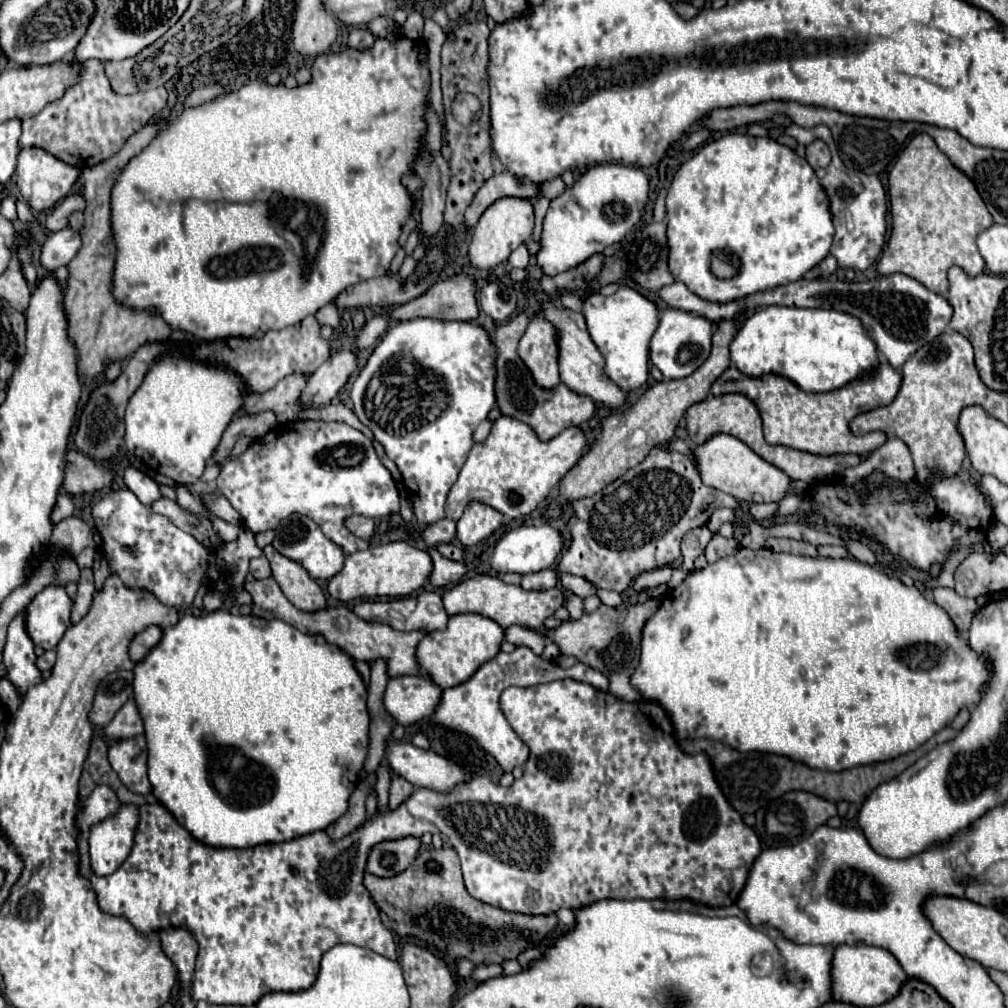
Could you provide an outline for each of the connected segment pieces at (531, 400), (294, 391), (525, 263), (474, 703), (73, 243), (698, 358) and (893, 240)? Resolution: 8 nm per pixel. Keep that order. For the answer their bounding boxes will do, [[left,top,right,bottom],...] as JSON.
[[495,312,595,440],[245,374,309,424],[506,244,529,273],[433,646,609,772],[41,228,83,272],[649,308,713,380],[877,132,993,294]]

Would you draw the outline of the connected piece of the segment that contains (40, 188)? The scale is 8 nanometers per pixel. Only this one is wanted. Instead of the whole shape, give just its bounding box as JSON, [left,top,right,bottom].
[15,146,81,210]

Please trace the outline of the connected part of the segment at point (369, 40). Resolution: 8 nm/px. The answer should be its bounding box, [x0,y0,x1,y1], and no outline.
[349,26,375,50]

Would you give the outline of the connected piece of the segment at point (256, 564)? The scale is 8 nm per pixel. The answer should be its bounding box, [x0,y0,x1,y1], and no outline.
[249,556,271,578]

